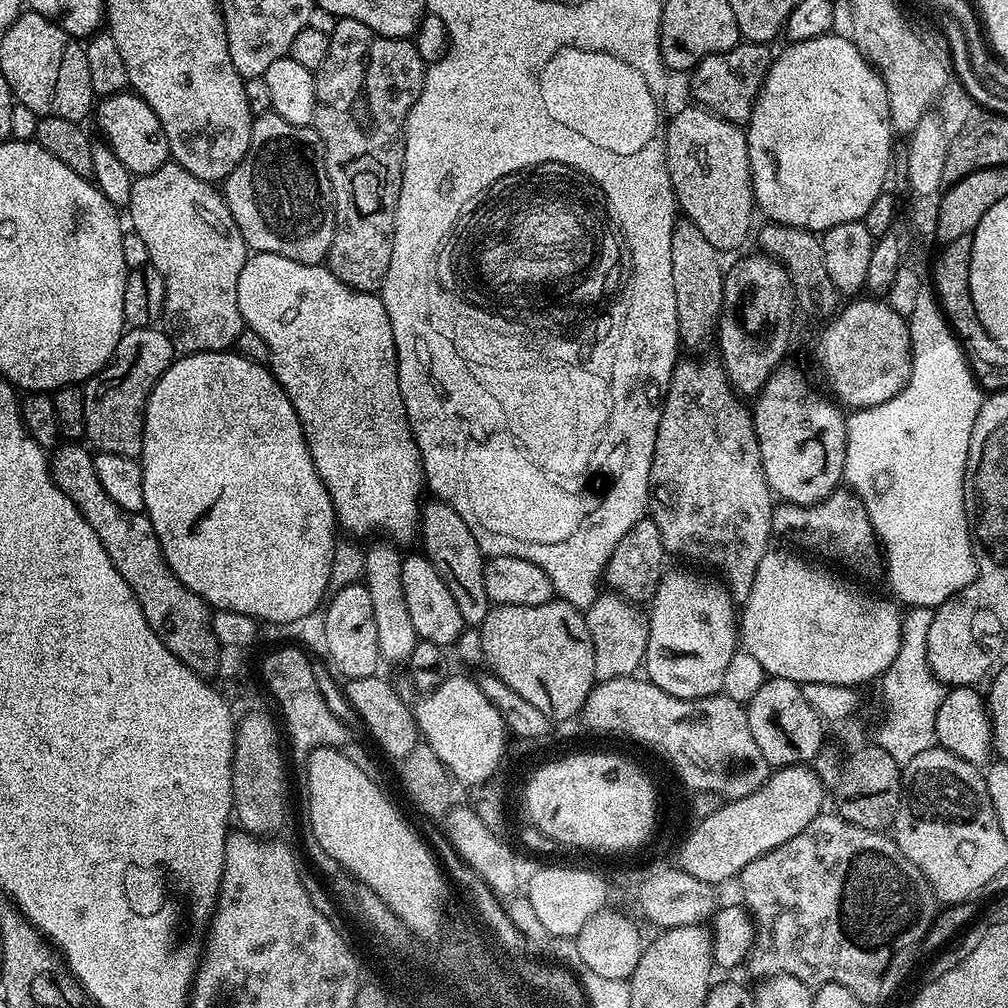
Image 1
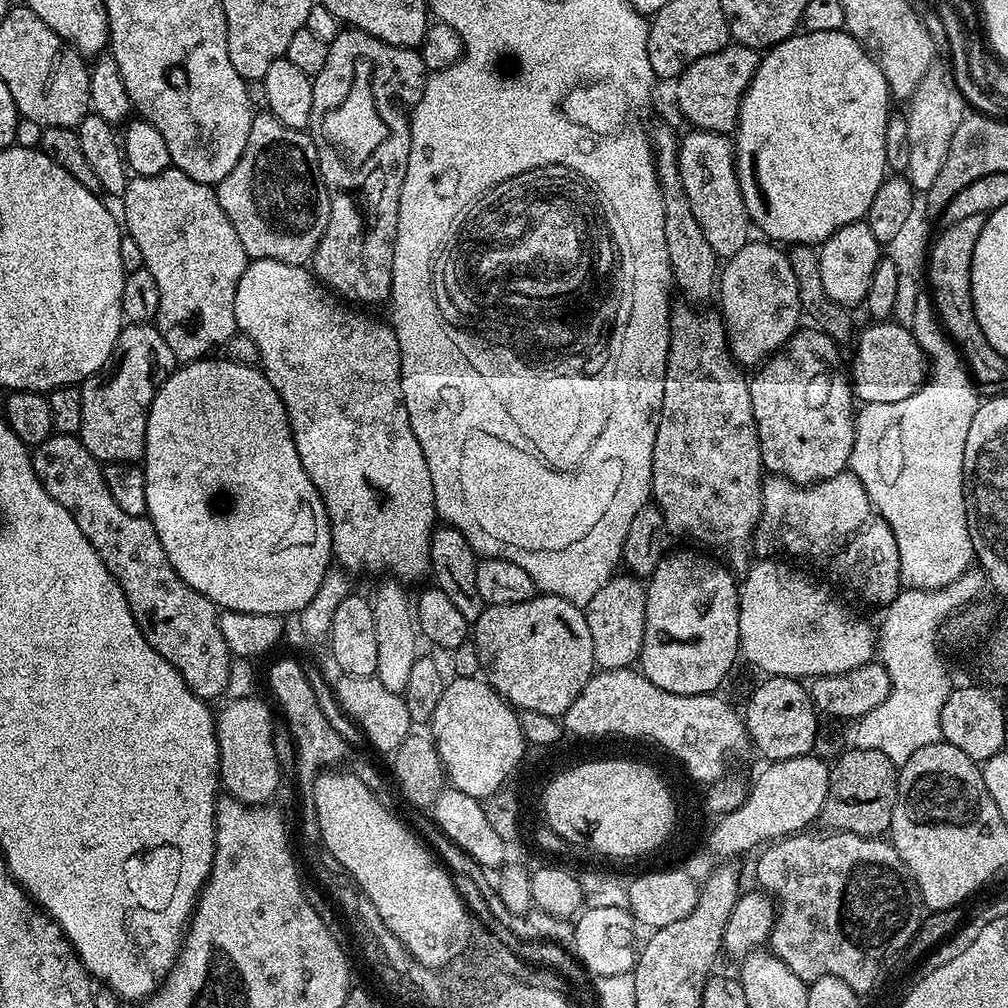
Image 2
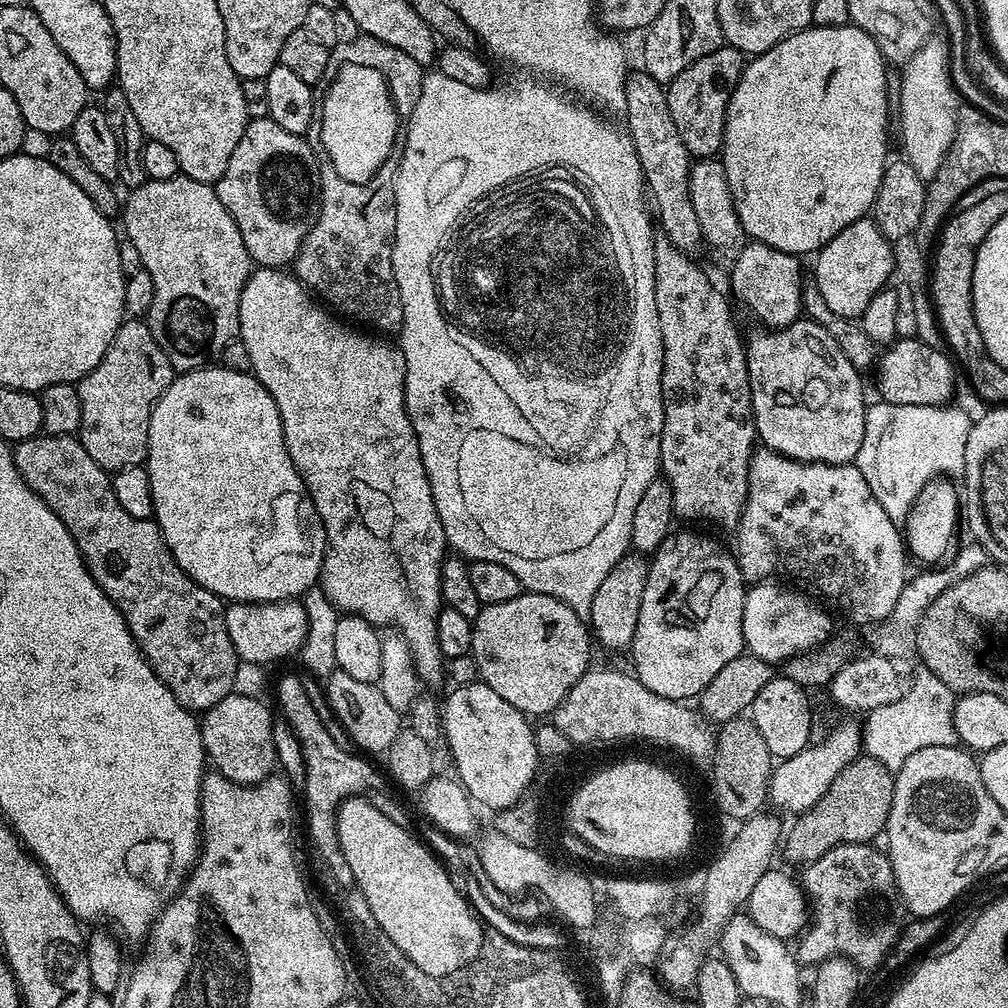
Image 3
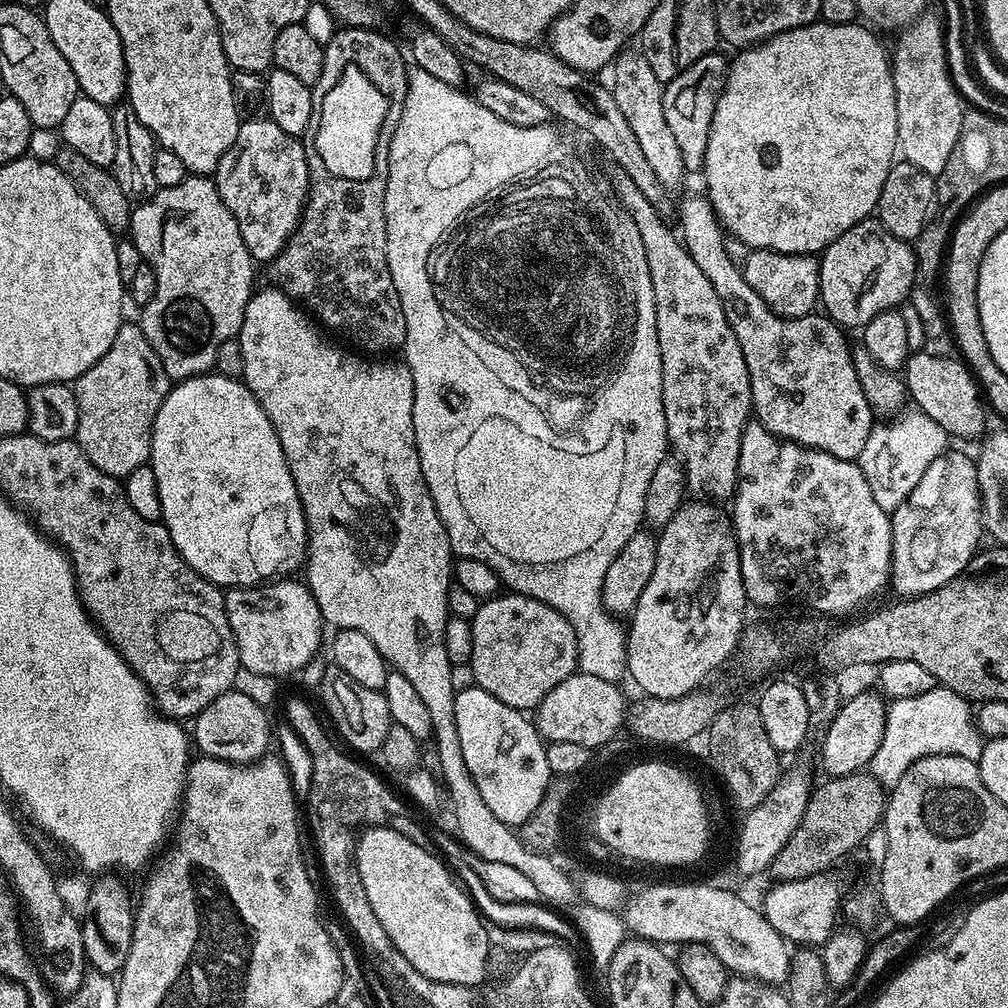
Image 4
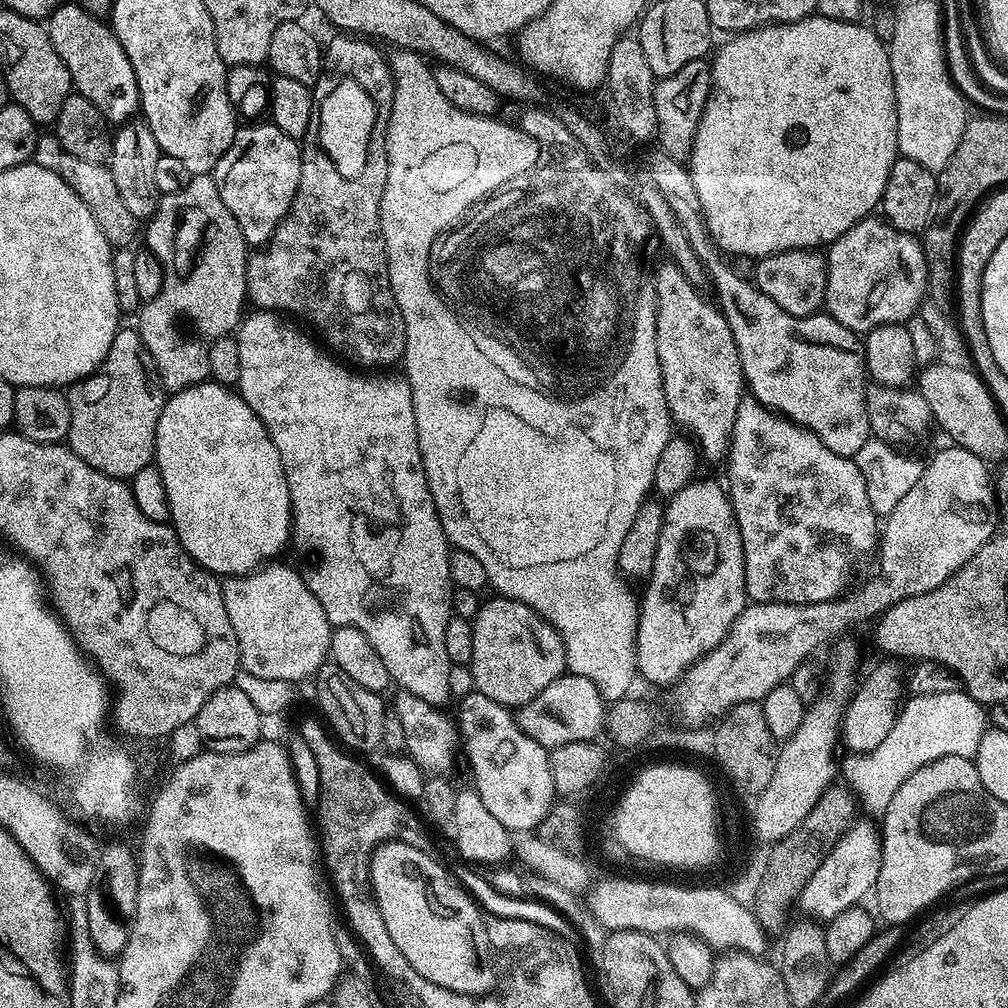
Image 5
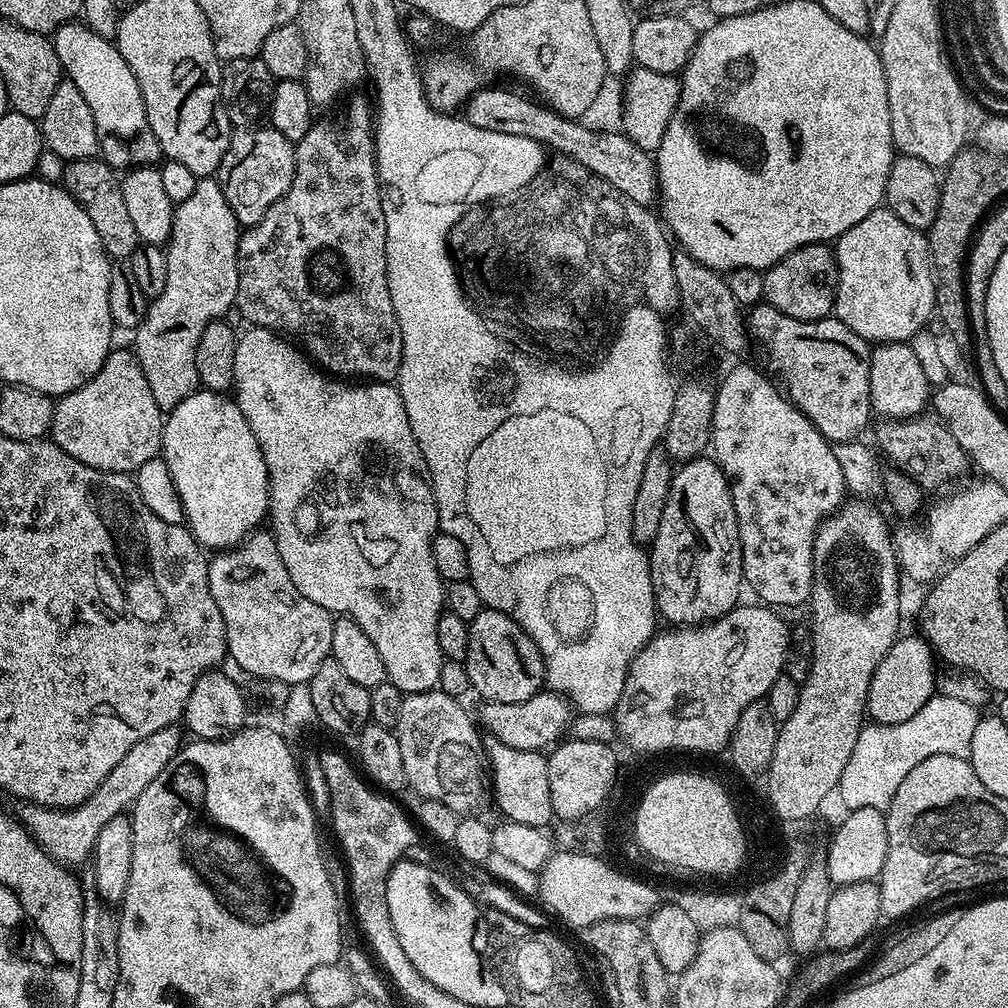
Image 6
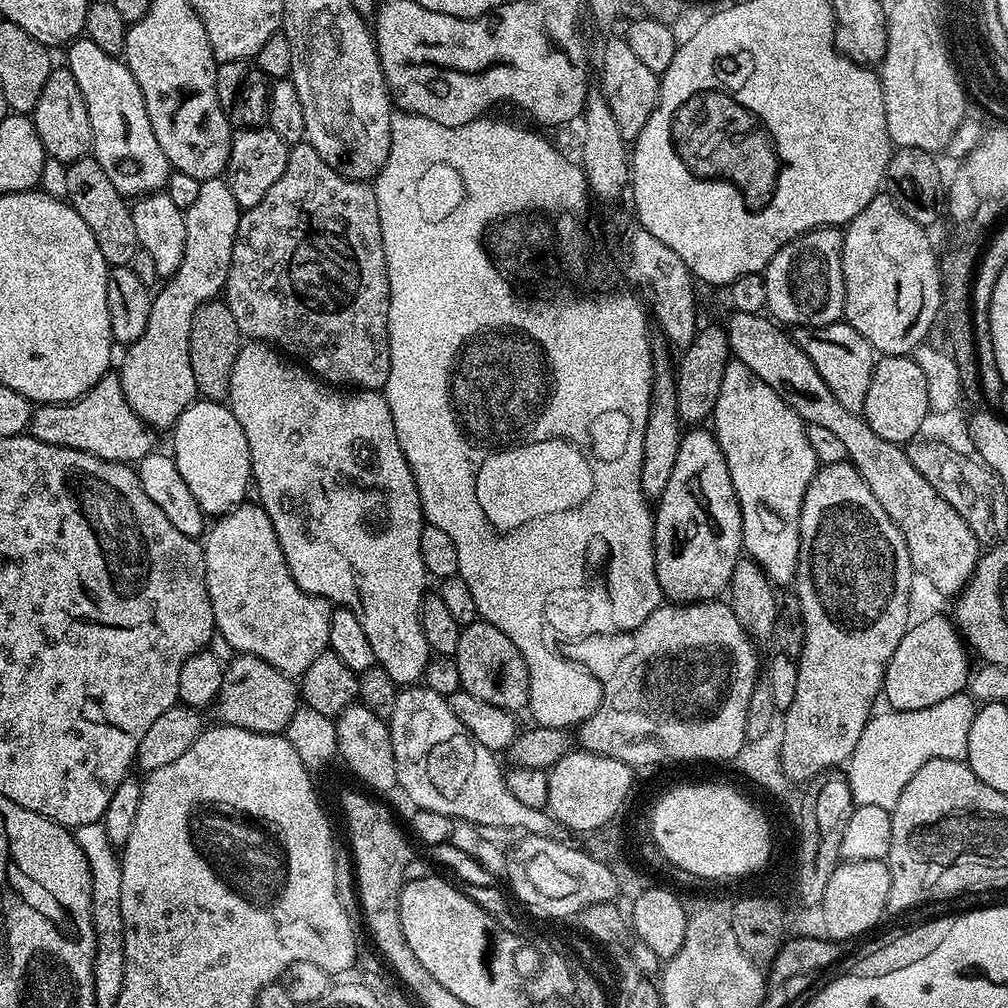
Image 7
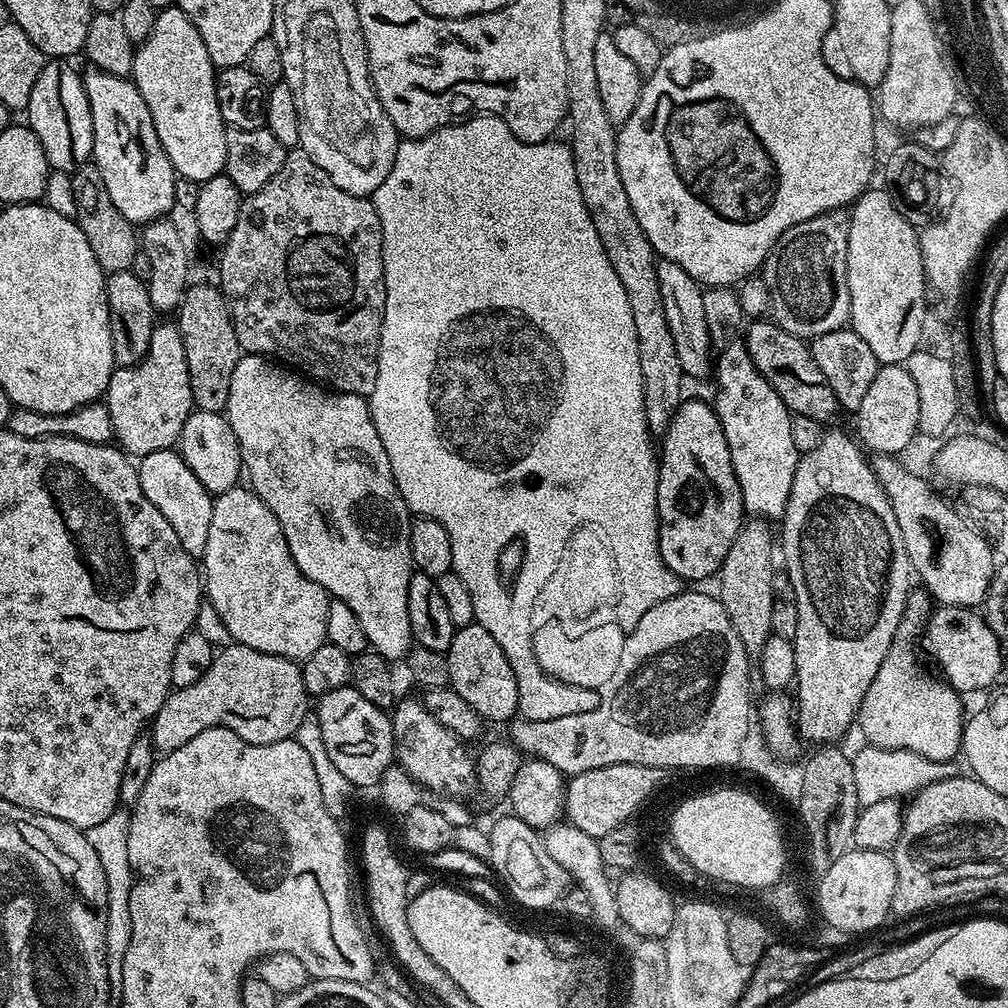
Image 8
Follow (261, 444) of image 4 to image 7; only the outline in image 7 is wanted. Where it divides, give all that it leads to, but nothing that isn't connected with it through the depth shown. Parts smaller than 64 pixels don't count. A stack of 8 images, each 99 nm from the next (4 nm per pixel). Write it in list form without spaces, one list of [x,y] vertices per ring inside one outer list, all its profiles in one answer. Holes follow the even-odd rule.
[[[197,399],[178,418],[176,427],[171,429],[172,448],[171,455],[176,458],[178,474],[186,478],[186,486],[190,486],[190,494],[198,498],[198,506],[209,517],[219,518],[224,513],[245,503],[247,492],[253,483],[252,467],[250,466],[250,446],[246,442],[246,434],[242,434],[242,426],[238,418],[234,418],[227,403],[219,400]]]

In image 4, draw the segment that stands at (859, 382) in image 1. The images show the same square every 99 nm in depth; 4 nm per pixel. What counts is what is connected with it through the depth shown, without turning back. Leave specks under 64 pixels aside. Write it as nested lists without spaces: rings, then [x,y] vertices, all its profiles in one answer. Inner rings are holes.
[[[929,350],[913,351],[902,369],[904,385],[911,403],[916,403],[923,415],[929,416],[949,437],[979,441],[985,435],[982,392],[963,359],[939,356]],[[956,359],[956,360],[955,360]],[[980,400],[981,404],[980,405]],[[984,407],[984,408],[983,408]]]

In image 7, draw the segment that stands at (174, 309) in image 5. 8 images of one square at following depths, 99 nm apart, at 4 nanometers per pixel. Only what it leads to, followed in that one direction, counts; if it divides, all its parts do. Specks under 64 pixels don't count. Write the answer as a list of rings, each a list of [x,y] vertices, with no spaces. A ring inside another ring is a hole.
[[[227,179],[200,181],[198,199],[184,212],[186,242],[181,265],[165,288],[151,297],[152,309],[142,336],[127,345],[128,353],[118,369],[122,394],[140,421],[153,430],[175,428],[180,415],[197,399],[194,366],[190,366],[192,316],[207,300],[223,293],[241,211]]]

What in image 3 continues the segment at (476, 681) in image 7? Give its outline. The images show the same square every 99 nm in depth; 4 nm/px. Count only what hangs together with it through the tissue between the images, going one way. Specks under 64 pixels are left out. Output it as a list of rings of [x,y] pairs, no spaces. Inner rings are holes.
[[[527,590],[521,591],[519,596],[510,598],[506,602],[485,604],[472,621],[472,651],[471,656],[476,660],[480,671],[480,680],[494,694],[506,698],[510,706],[523,712],[529,718],[535,716],[547,717],[555,712],[566,694],[589,671],[588,659],[592,656],[593,639],[585,617],[566,606],[566,602],[558,602],[558,598],[550,598],[546,594],[538,594]]]

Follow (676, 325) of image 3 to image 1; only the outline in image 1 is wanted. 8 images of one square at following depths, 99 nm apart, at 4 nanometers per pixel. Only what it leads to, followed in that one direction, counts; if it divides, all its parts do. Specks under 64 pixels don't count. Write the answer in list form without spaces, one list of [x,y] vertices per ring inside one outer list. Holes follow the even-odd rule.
[[[684,362],[677,363],[676,369],[672,371],[672,381],[668,387],[668,393],[664,396],[664,405],[660,408],[660,421],[658,422],[658,434],[654,438],[654,458],[650,462],[650,482],[648,487],[650,489],[650,518],[658,526],[658,534],[662,534],[662,546],[665,553],[669,557],[681,556],[684,560],[689,560],[692,564],[701,564],[704,568],[717,568],[720,571],[719,579],[723,581],[729,592],[732,593],[732,599],[736,602],[743,602],[748,599],[748,595],[752,593],[752,587],[754,586],[754,574],[758,570],[758,562],[762,562],[762,554],[766,554],[770,551],[770,544],[768,539],[773,539],[774,533],[772,530],[772,510],[774,507],[774,493],[771,488],[768,487],[766,482],[766,474],[762,470],[762,454],[758,450],[758,438],[756,437],[756,428],[752,425],[752,412],[749,409],[744,409],[740,405],[741,399],[737,396],[731,384],[728,382],[728,375],[724,373],[723,367],[719,363],[716,364],[684,364]]]

